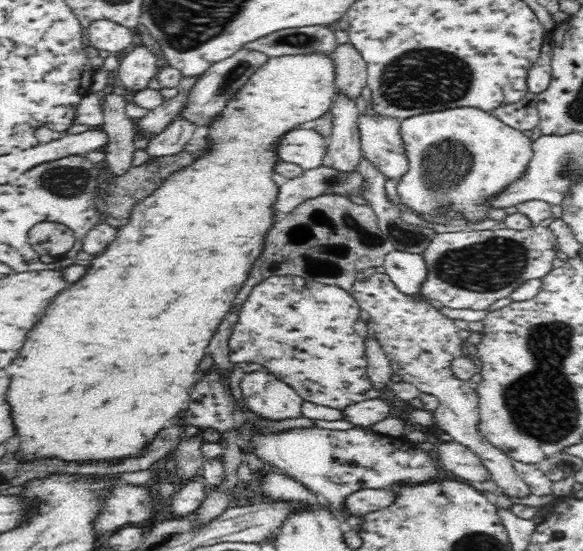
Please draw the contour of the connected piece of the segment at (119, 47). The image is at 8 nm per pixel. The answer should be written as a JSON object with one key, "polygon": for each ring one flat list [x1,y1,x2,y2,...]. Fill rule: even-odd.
{"polygon":[[107,19,92,22,85,31,87,44,110,55,120,56,132,45,132,31]]}

